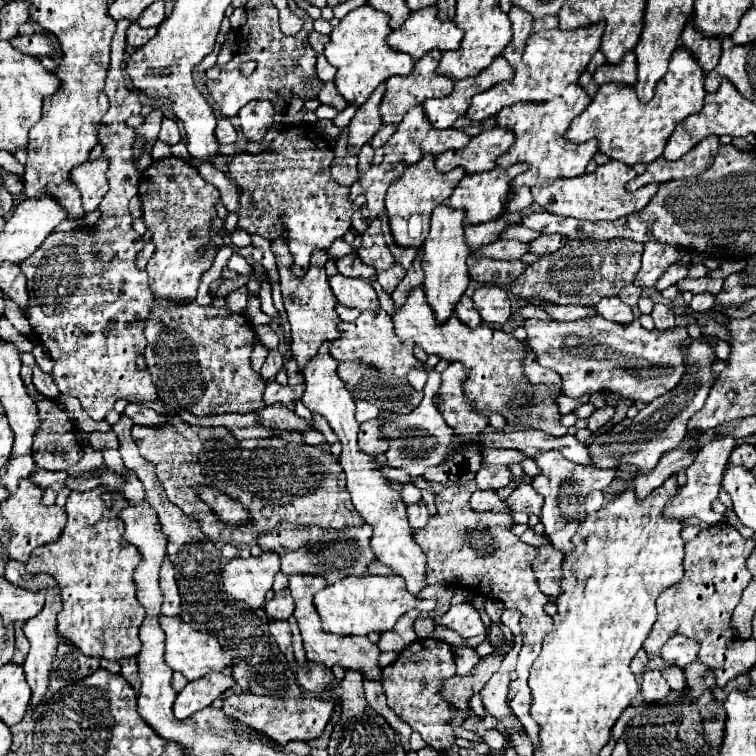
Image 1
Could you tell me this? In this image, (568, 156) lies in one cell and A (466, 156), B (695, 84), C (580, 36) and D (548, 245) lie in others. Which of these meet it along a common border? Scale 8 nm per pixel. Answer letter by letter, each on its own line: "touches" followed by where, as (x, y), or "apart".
A: touches (511, 144)
B: touches (583, 140)
C: touches (536, 102)
D: apart

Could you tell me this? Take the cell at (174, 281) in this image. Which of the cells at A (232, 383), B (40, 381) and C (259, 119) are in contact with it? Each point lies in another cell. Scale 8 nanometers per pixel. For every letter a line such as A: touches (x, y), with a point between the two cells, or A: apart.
A: touches (173, 304)
B: apart
C: apart

